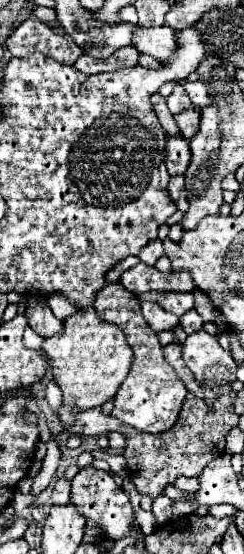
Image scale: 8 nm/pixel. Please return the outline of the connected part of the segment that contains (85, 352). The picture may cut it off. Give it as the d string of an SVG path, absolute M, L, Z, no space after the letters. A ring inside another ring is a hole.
M92 306L68 316L64 324L64 332L46 338L42 350L52 366L52 380L62 390L62 406L58 410L60 424L70 428L74 424L74 414L98 408L106 400L114 398L130 370L132 348L126 344L120 328L114 328L114 324L102 324L98 320Z

